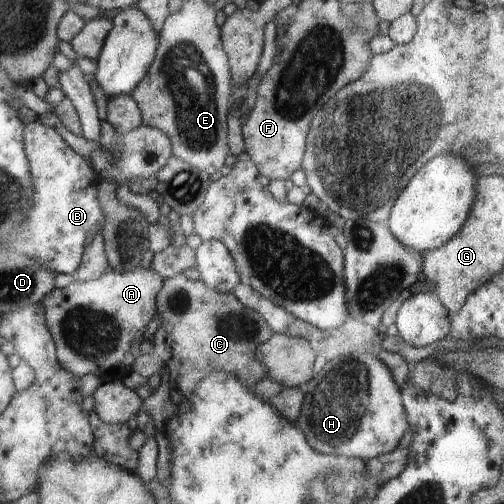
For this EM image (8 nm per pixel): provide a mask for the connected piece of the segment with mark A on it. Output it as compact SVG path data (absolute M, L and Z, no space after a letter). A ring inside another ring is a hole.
M138 267L135 271L120 272L109 270L104 276L93 281L75 278L71 285L55 288L42 300L47 312L47 323L56 337L59 361L64 368L80 378L86 374L102 376L106 381L121 380L131 370L132 364L143 354L142 344L146 341L146 330L154 318L159 317L157 298L164 288L165 278L151 268Z

